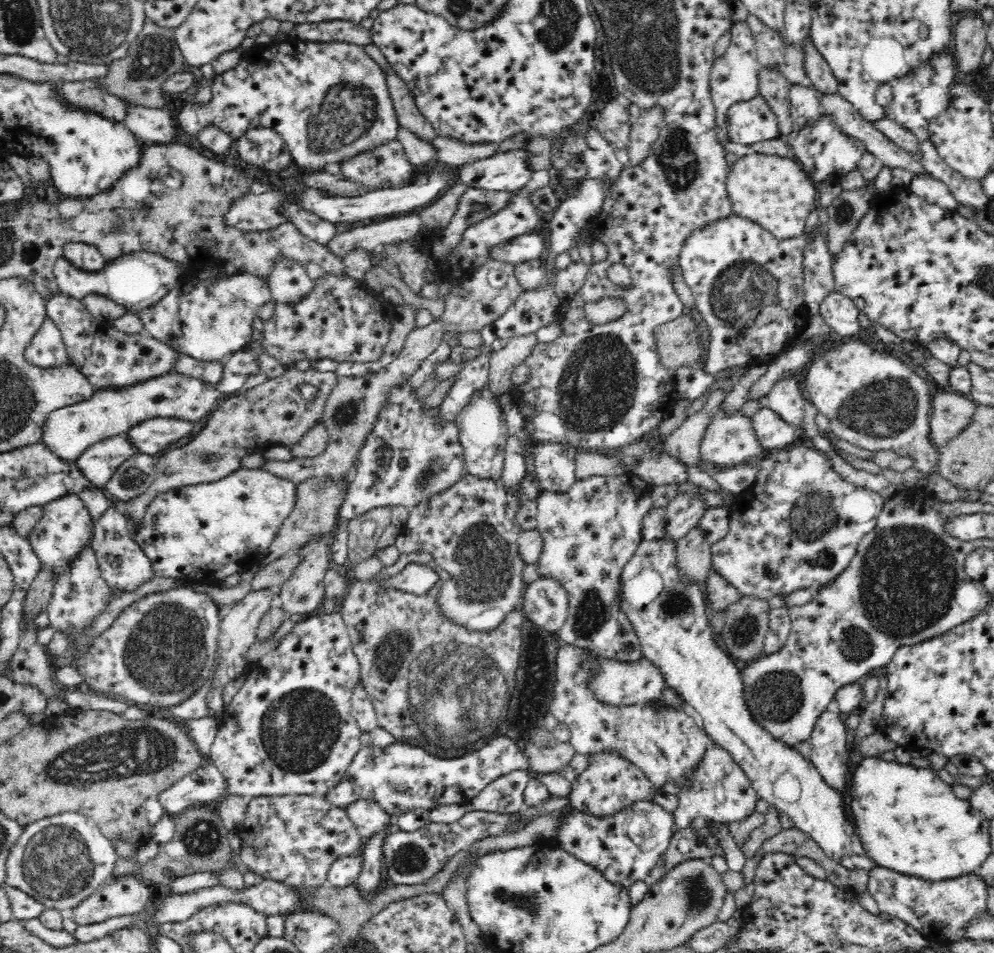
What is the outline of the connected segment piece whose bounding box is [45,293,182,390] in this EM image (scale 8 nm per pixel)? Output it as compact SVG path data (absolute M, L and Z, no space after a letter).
M54 295L45 302L45 315L60 330L71 366L76 367L96 388L110 389L148 380L173 370L180 354L173 346L142 333L112 331L105 320L92 316L81 299Z

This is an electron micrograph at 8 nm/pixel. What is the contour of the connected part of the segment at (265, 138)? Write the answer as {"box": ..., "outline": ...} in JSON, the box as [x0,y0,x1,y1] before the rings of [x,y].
{"box":[234,127,292,169],"outline":[[[257,127],[248,130],[236,140],[234,148],[242,160],[254,166],[282,169],[292,161],[282,135],[272,128]]]}

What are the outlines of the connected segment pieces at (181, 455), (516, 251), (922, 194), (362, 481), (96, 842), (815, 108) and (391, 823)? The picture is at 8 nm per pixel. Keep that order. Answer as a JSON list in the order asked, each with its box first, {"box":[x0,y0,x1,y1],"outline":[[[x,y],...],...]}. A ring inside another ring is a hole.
[{"box":[124,367,339,540],"outline":[[[286,367],[284,374],[271,378],[246,392],[227,395],[210,412],[207,424],[186,446],[174,448],[156,460],[156,476],[141,496],[125,503],[124,518],[127,520],[130,537],[136,540],[144,515],[152,500],[169,489],[210,483],[224,479],[240,469],[240,461],[248,454],[262,453],[268,446],[296,444],[322,418],[322,410],[328,392],[336,386],[339,376],[334,372],[300,371]],[[310,384],[317,388],[317,395],[310,401],[304,399],[300,387]]]},{"box":[491,231,548,265],"outline":[[[534,231],[507,240],[498,247],[491,248],[491,258],[506,260],[514,265],[528,260],[543,259],[544,251],[548,250],[548,234],[542,231]]]},{"box":[908,174,960,209],"outline":[[[918,174],[908,184],[910,192],[932,204],[944,208],[957,209],[960,200],[957,200],[951,190],[941,181],[930,174]]]},{"box":[338,383,464,521],"outline":[[[408,383],[392,387],[387,405],[380,411],[371,435],[359,452],[357,467],[347,486],[347,492],[340,506],[338,517],[346,521],[355,520],[370,510],[379,507],[403,506],[412,508],[422,500],[443,492],[456,483],[464,474],[462,445],[458,442],[456,423],[444,423],[438,417],[438,408],[422,411],[422,402],[416,402],[410,393]]]},{"box":[6,812,118,909],"outline":[[[63,812],[24,826],[6,863],[6,885],[29,894],[46,909],[74,908],[109,879],[118,859],[111,840],[89,816]]]},{"box":[789,85,824,128],"outline":[[[791,85],[789,101],[791,119],[795,128],[810,125],[824,114],[820,99],[812,86]]]},{"box":[345,800,396,838],"outline":[[[357,800],[349,804],[345,810],[363,838],[370,838],[382,831],[388,831],[390,834],[396,830],[395,816],[388,814],[376,802]]]}]

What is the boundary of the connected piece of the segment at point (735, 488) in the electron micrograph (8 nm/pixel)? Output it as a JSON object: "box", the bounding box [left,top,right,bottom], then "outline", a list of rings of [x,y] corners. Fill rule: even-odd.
{"box":[697,458,758,494],"outline":[[[701,458],[697,468],[701,472],[706,472],[723,490],[730,494],[737,494],[746,491],[758,477],[758,468],[755,464],[718,466],[708,463]]]}

